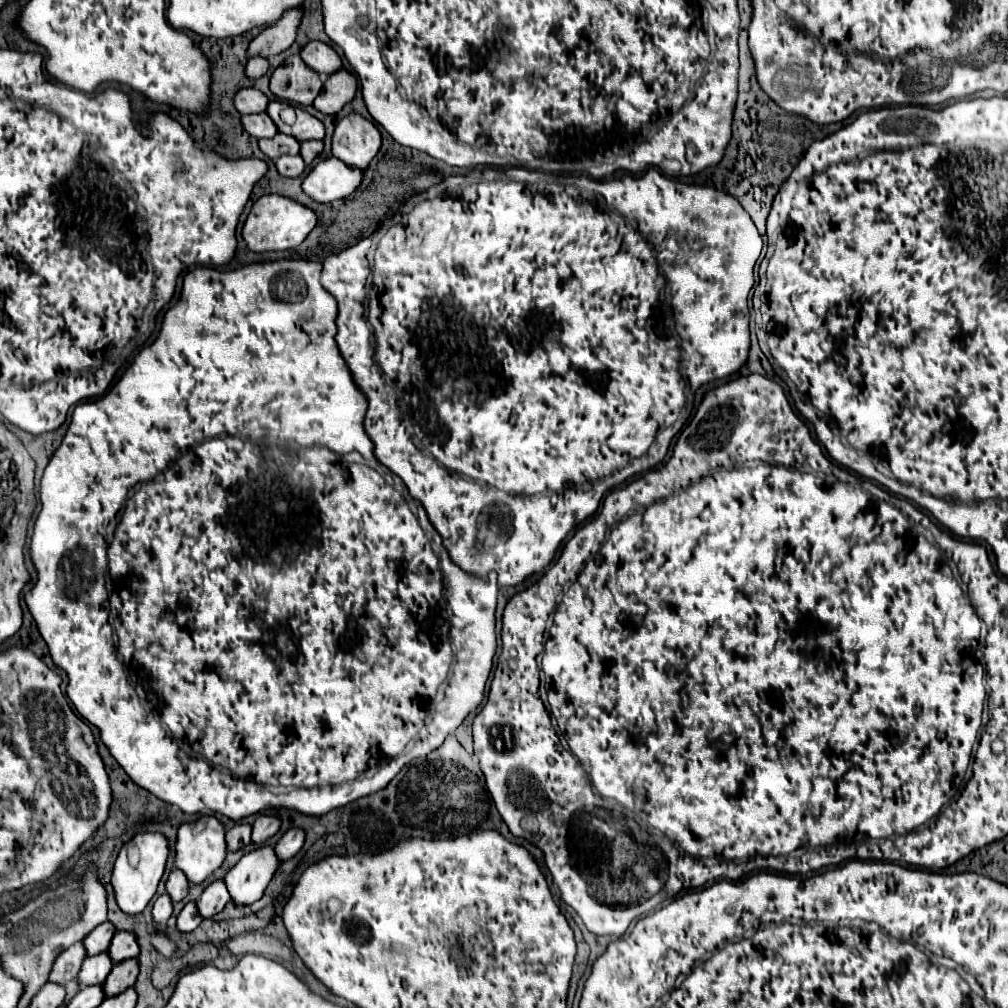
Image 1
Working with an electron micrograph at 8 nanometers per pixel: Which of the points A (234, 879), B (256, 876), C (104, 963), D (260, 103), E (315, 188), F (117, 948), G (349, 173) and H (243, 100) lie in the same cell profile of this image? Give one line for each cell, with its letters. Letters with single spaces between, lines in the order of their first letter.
A B
C
D H
E G
F

